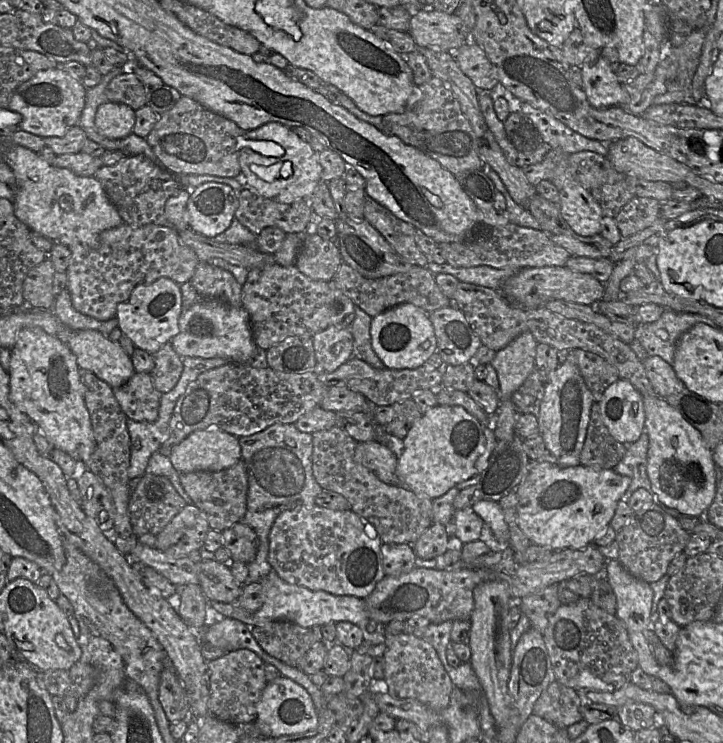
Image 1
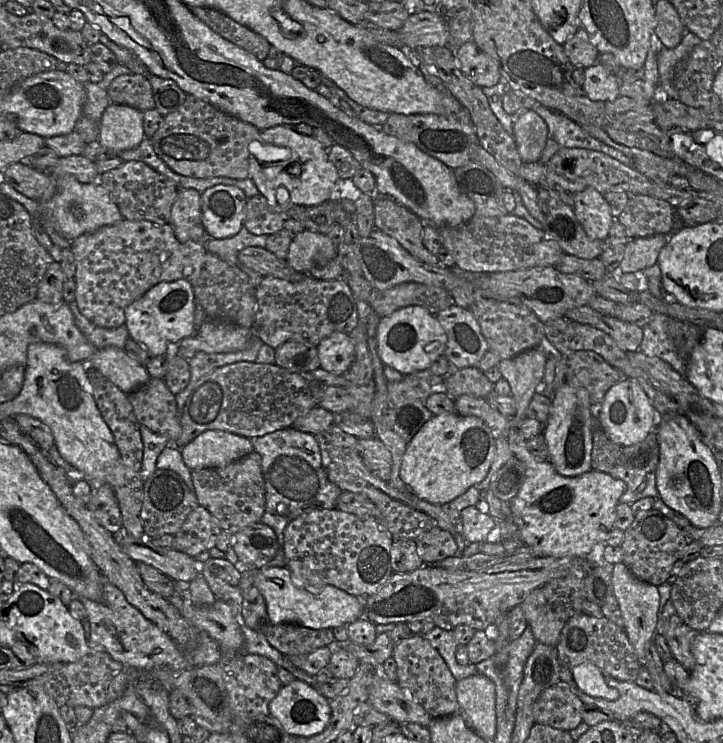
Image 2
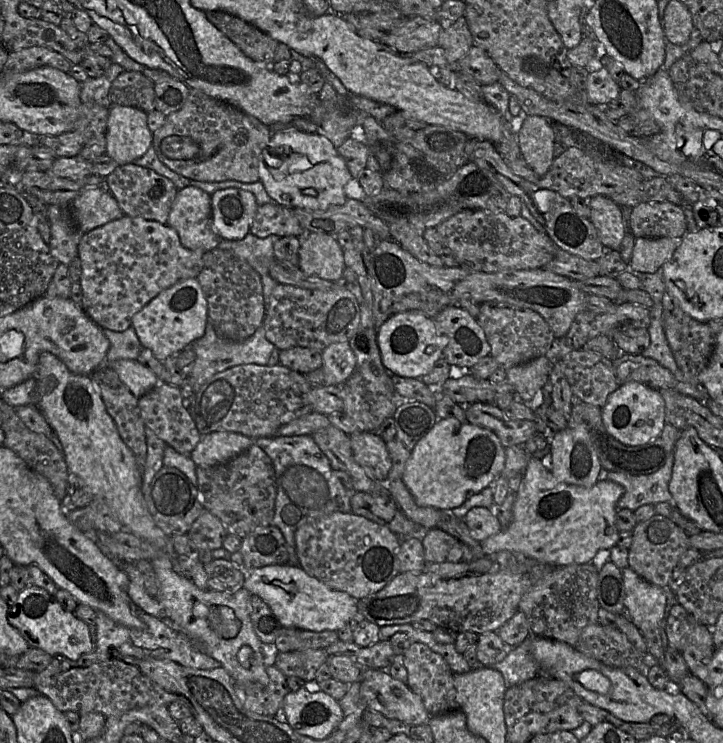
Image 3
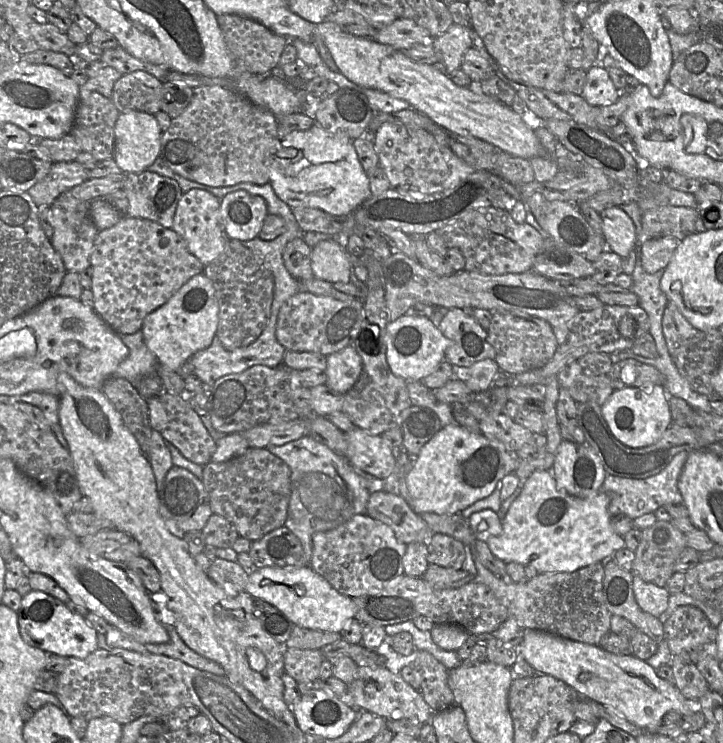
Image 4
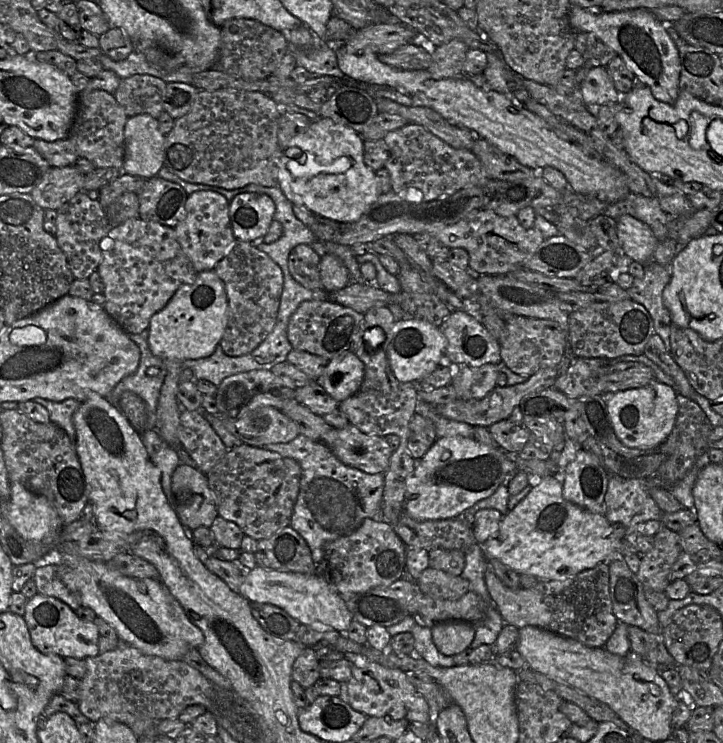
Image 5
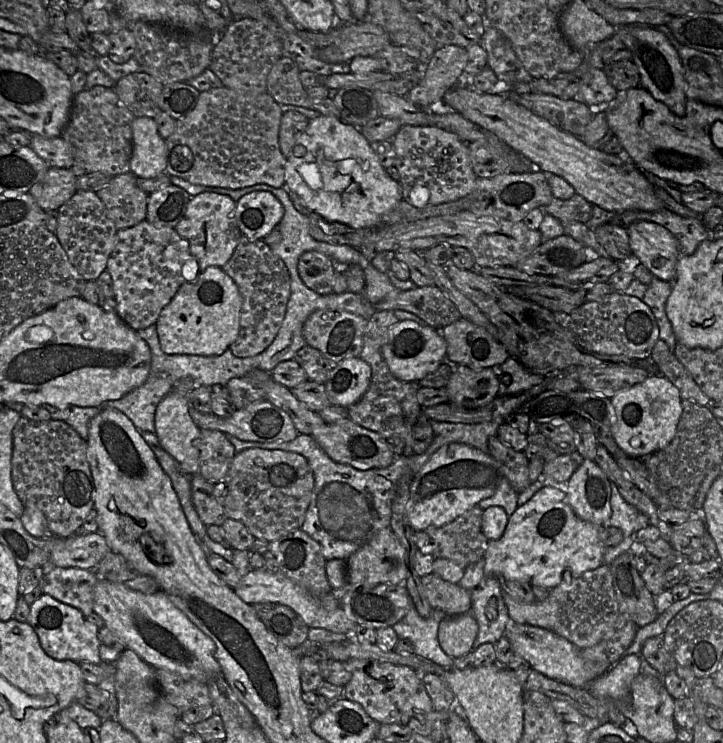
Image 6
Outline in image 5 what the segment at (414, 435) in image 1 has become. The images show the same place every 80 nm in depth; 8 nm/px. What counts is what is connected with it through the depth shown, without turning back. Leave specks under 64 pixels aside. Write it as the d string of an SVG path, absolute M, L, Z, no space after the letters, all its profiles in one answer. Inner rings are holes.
M473 437L437 438L407 478L405 512L418 521L455 518L478 501L491 496L499 485L507 483L518 471L540 479L555 474L557 467L548 460L525 460L518 456L510 459L501 448L490 447Z

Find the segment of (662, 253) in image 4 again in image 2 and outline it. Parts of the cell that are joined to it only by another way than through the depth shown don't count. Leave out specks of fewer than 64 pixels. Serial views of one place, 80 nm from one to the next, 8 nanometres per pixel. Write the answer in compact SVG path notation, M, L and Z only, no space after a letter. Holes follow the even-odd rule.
M663 234L630 240L618 267L617 277L624 273L635 274L657 264L659 253L669 240L669 236L670 234Z

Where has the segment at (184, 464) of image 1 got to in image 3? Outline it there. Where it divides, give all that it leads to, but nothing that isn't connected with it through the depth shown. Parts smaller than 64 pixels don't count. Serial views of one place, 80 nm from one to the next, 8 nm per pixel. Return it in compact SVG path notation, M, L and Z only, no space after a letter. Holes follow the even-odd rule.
M211 432L201 437L190 458L197 467L223 464L247 451L253 443L252 438L237 432Z

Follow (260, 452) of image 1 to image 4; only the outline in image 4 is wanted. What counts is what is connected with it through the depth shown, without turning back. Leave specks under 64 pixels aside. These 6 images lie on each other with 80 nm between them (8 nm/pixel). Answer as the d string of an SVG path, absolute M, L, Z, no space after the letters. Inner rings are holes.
M309 435L281 446L268 445L266 449L283 460L290 468L291 495L284 526L299 538L309 565L312 558L312 536L316 532L334 529L354 515L365 514L369 496L375 491L382 490L384 481L358 471L344 456L315 441Z

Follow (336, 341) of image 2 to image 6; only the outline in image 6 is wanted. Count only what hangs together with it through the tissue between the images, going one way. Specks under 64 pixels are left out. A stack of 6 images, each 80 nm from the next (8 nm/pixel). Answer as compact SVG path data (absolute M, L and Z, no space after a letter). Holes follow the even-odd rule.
M360 357L336 363L324 384L331 405L348 408L356 403L367 391L371 376L370 366Z

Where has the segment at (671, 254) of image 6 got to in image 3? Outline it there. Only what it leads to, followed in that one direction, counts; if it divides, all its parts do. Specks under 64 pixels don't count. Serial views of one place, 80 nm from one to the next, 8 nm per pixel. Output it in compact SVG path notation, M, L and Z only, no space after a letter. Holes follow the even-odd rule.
M596 195L588 199L589 220L595 226L600 241L610 250L619 250L627 232L621 207L608 196Z

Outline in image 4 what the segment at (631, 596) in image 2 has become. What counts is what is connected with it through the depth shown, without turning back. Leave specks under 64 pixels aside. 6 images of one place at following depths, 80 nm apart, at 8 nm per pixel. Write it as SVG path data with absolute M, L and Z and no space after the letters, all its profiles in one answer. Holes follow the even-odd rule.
M633 574L633 592L637 604L644 612L658 618L668 608L670 594L667 588L647 583Z

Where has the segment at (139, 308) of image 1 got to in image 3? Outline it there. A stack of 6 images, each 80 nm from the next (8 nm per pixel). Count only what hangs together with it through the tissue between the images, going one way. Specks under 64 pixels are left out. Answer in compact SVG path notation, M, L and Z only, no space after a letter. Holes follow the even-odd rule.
M197 278L179 281L163 290L132 317L132 325L141 345L152 351L160 362L178 354L202 338L208 323L208 307Z

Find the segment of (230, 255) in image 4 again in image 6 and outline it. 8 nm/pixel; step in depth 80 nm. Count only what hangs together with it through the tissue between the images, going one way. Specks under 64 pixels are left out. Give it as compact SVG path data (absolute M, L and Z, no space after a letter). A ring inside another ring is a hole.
M244 236L221 268L234 280L243 299L239 333L229 350L239 358L255 356L273 342L282 325L291 294L289 270L263 240L251 241Z

